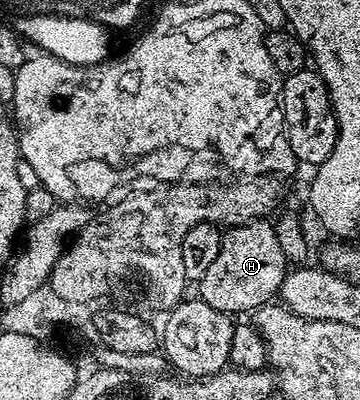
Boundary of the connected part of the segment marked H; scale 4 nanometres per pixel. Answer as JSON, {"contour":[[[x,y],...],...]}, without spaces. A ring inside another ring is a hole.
{"contour":[[[256,219],[247,221],[243,225],[228,228],[223,233],[223,246],[221,251],[217,251],[217,259],[213,259],[209,271],[197,282],[198,300],[209,303],[217,311],[228,315],[235,313],[254,314],[256,309],[276,300],[279,288],[283,285],[283,280],[287,278],[289,263],[285,259],[285,251],[281,251],[281,243],[277,243],[277,231],[274,224],[267,219]]]}

